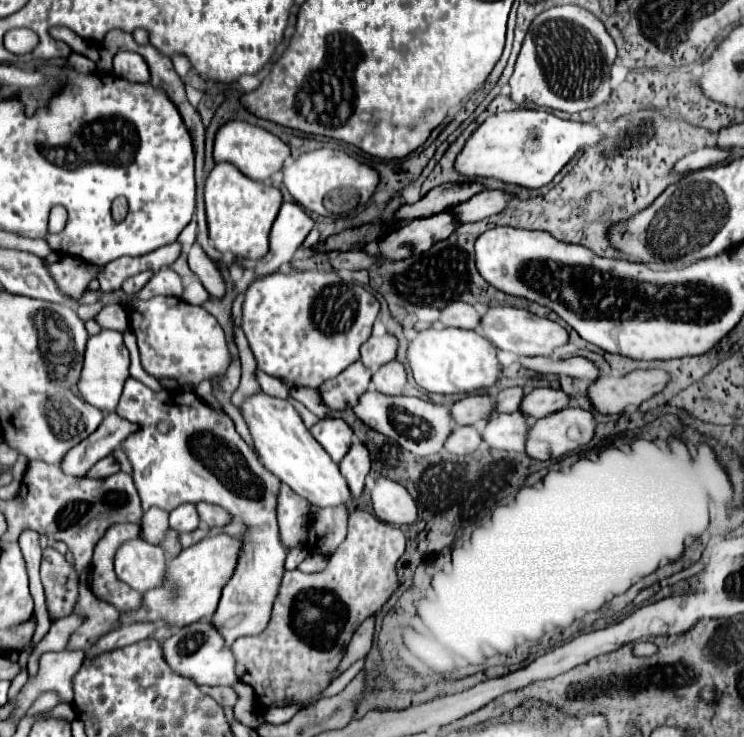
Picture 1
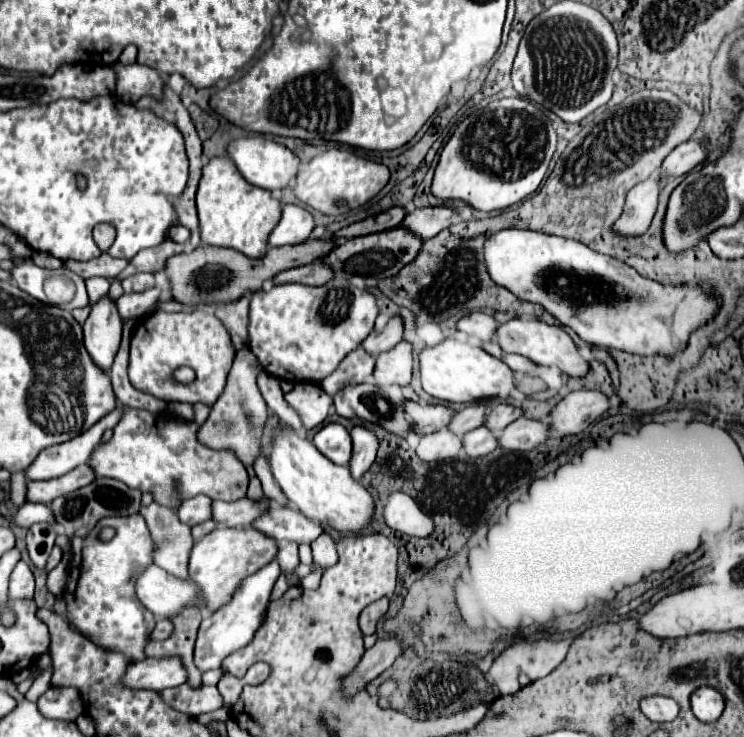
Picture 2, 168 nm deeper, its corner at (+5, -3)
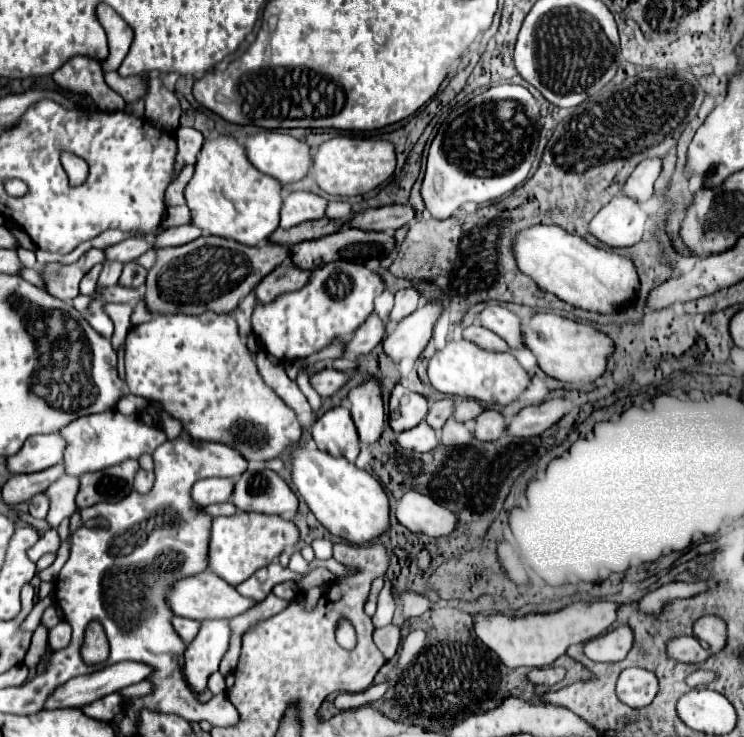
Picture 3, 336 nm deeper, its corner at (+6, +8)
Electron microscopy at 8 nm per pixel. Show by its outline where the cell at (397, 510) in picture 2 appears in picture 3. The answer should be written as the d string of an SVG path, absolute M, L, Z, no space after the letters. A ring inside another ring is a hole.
M413 490L405 492L397 500L395 516L411 532L419 532L427 536L445 536L453 532L457 522L451 510L439 506L429 496L423 496Z

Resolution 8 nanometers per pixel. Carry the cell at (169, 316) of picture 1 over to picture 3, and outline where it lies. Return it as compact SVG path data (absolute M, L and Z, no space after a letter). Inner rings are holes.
M203 312L199 316L189 316L189 314L155 314L149 322L139 324L135 328L131 328L131 332L127 334L125 340L125 372L127 372L127 386L131 390L131 394L135 396L143 396L149 400L159 402L171 416L179 418L183 422L183 428L197 440L215 440L215 442L223 442L233 446L235 450L239 450L247 460L253 462L263 462L263 460L271 460L277 458L287 446L295 444L301 438L301 426L297 422L297 416L293 410L289 410L281 398L277 398L261 380L257 366L253 362L251 352L247 350L245 342L241 342L241 336L237 332L237 322L231 314L217 314L217 312Z

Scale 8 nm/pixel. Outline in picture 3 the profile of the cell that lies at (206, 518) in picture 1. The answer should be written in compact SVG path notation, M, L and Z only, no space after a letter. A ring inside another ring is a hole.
M251 462L249 468L235 480L231 502L241 512L279 514L287 518L293 518L297 512L297 496L293 490L279 474L257 462Z

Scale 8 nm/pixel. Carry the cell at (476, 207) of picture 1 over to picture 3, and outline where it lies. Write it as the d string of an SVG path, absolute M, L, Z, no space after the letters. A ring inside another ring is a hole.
M391 204L381 208L371 208L365 212L359 212L351 218L349 226L361 228L361 230L377 230L377 232L397 232L399 228L407 226L411 220L415 220L415 208L403 206L403 204Z

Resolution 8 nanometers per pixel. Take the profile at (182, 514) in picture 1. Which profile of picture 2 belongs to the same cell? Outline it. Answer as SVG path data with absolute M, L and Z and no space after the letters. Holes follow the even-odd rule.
M196 495L192 499L184 499L184 503L178 507L178 517L186 525L198 525L212 517L212 499L208 495Z

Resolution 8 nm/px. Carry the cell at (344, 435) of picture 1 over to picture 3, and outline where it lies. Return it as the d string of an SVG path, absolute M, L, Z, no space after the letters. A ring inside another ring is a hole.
M343 406L331 408L313 424L313 440L319 450L333 456L345 456L349 462L355 462L359 454L357 428L349 416L349 410Z

